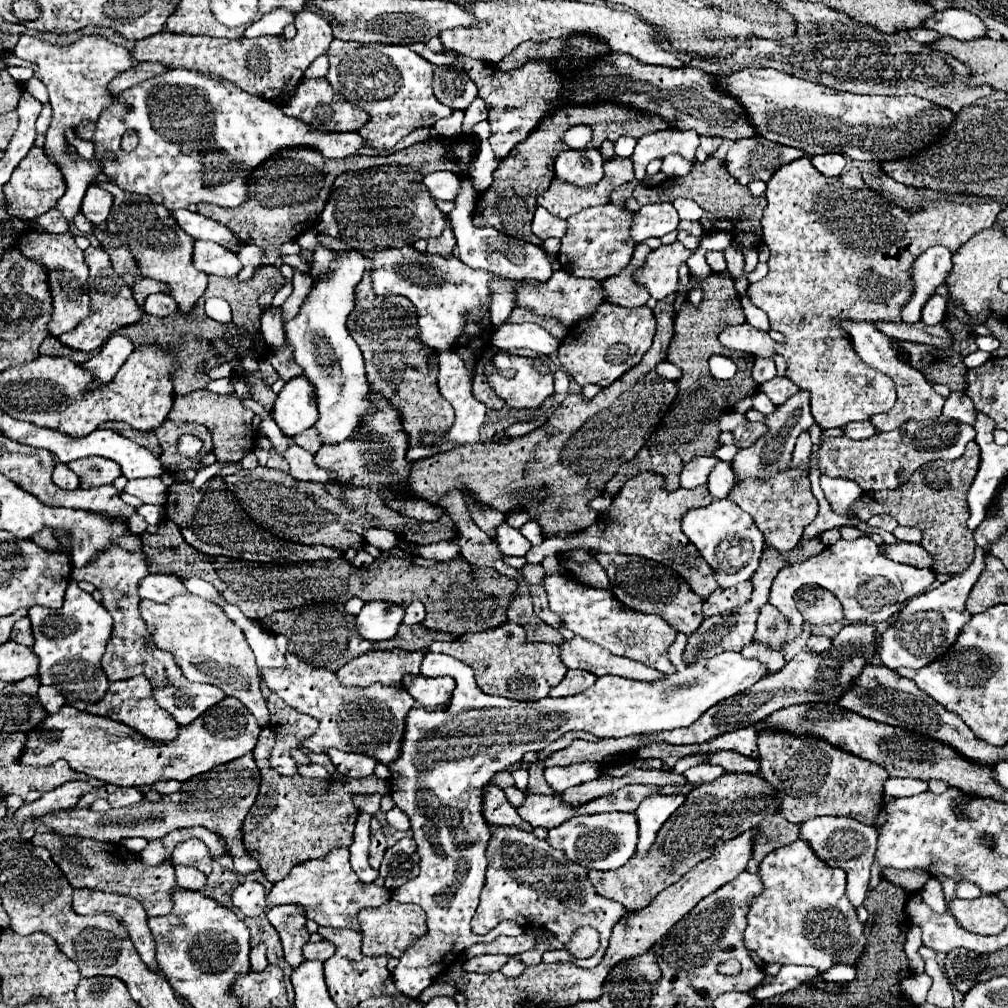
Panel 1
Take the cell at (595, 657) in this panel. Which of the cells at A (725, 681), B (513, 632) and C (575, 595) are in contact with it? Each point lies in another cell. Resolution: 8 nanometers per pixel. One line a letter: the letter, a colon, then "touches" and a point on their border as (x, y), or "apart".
A: touches (632, 679)
B: touches (561, 658)
C: touches (620, 655)

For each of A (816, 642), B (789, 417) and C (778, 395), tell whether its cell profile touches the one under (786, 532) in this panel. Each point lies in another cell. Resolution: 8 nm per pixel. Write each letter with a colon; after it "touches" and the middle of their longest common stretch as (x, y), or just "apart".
A: apart
B: touches (763, 478)
C: apart

